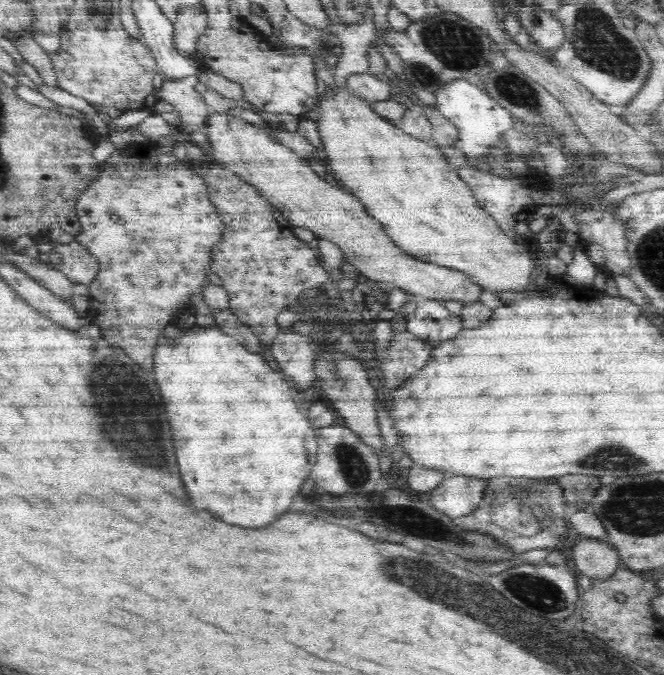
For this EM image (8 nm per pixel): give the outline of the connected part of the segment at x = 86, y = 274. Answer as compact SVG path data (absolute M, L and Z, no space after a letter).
M78 242L56 246L50 265L65 274L74 284L89 284L99 272L99 259Z

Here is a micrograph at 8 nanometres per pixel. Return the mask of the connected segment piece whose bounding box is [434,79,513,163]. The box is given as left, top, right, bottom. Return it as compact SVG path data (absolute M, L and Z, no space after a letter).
M456 79L448 81L446 84L443 84L442 87L440 87L435 93L436 97L436 107L437 109L446 117L448 120L455 126L457 130L457 140L456 142L456 148L460 150L460 152L464 152L466 156L468 156L468 160L470 162L480 162L484 163L484 158L488 158L488 150L492 148L492 146L496 146L498 142L500 142L500 146L502 146L502 140L503 140L503 134L507 132L508 129L512 129L512 115L505 109L498 104L493 98L490 98L490 95L481 87L481 86L472 86L472 82L470 80L464 80L464 79Z

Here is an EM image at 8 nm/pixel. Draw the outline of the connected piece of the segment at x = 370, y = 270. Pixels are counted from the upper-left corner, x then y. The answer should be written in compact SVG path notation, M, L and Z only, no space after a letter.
M213 112L203 129L212 146L208 161L218 163L252 184L272 206L279 208L293 227L306 228L316 238L329 240L339 246L343 259L358 268L358 273L378 282L390 282L405 293L422 300L459 301L470 304L479 301L483 286L456 269L424 262L404 252L378 222L373 221L364 205L348 191L332 186L294 151L272 139L265 127L249 124L240 117Z

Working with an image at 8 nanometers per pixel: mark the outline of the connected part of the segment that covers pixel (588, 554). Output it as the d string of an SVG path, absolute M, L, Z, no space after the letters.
M580 536L572 550L578 574L586 578L609 578L618 568L619 554L607 540Z

